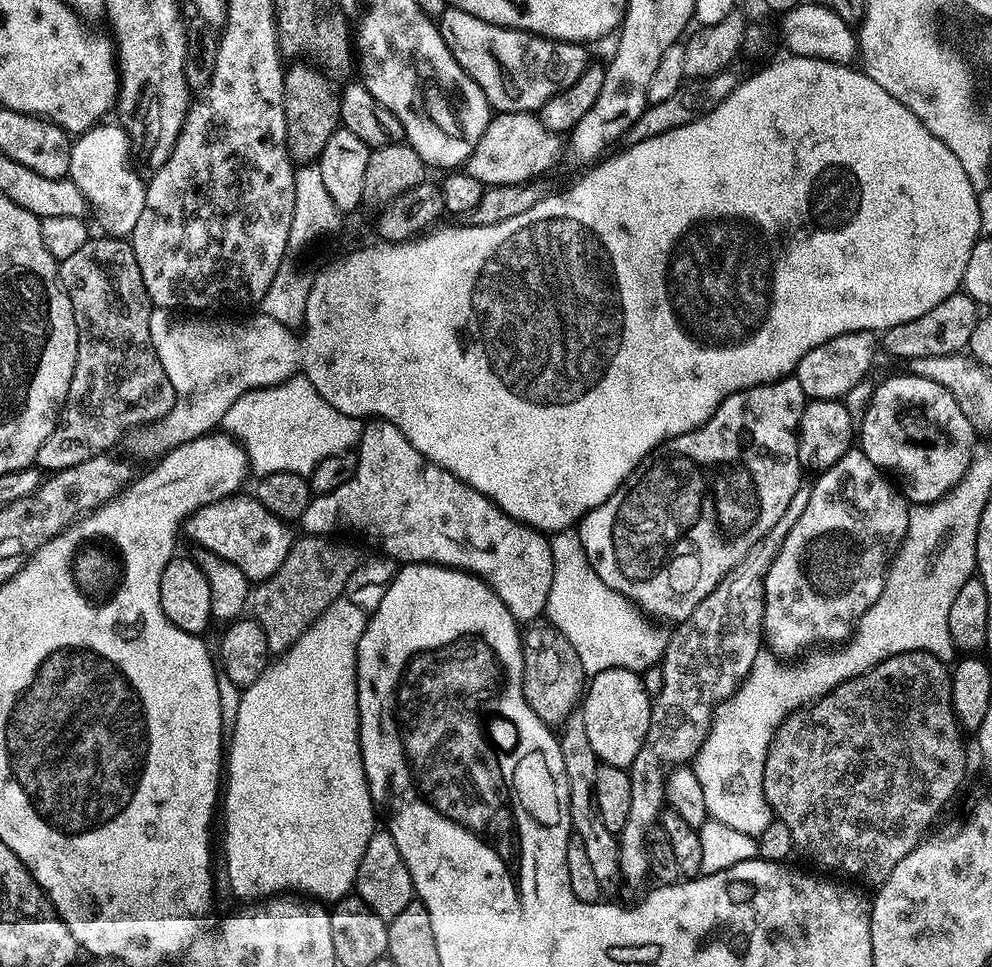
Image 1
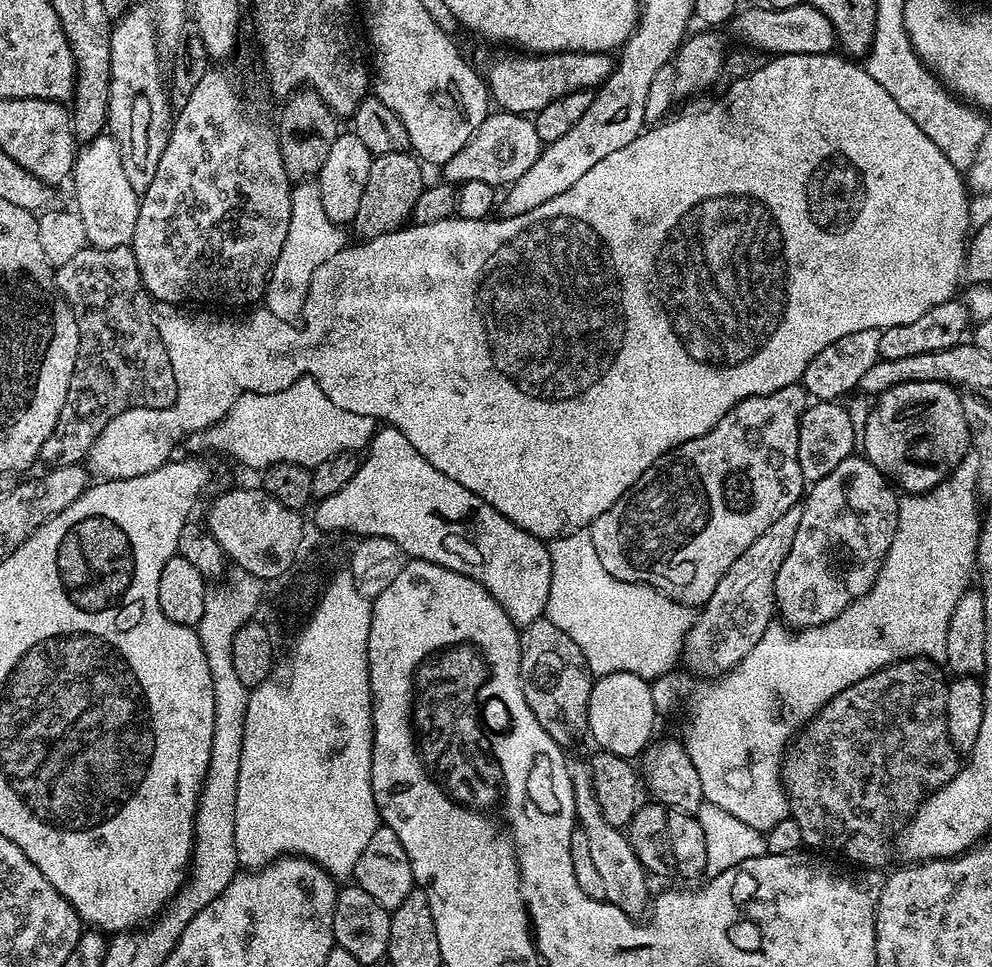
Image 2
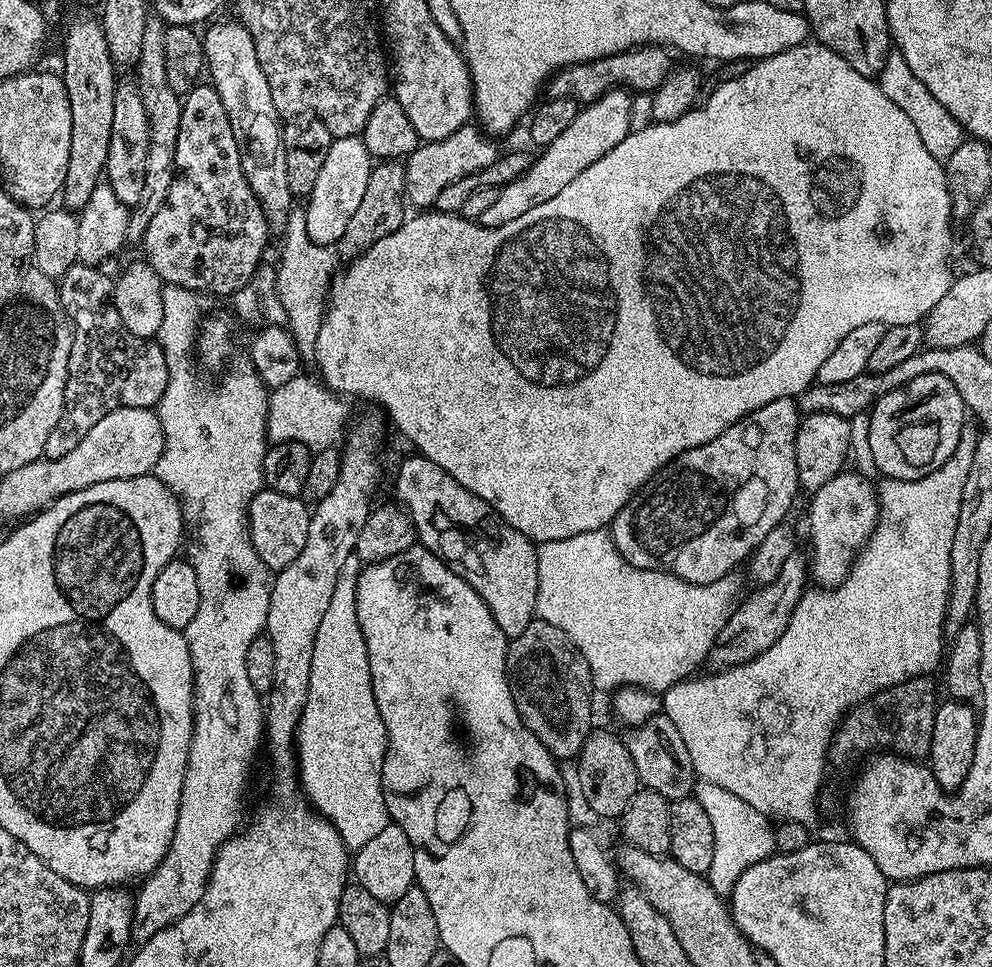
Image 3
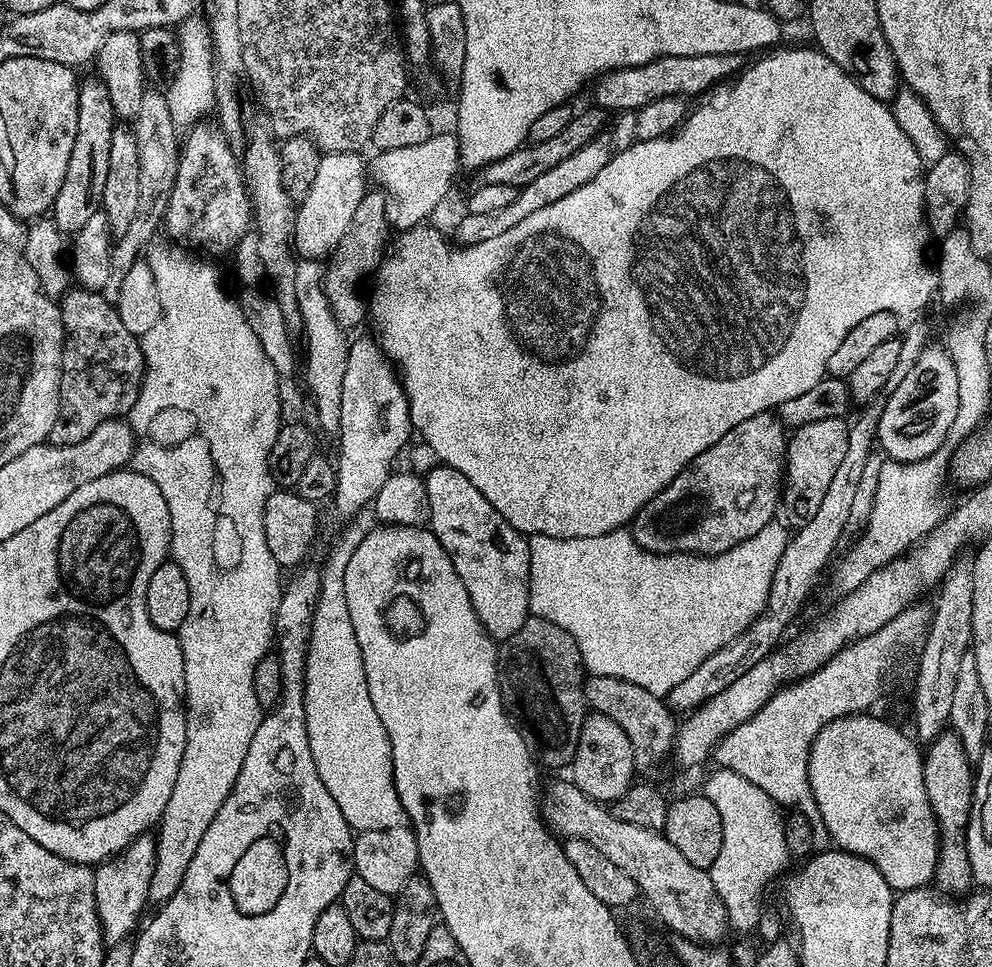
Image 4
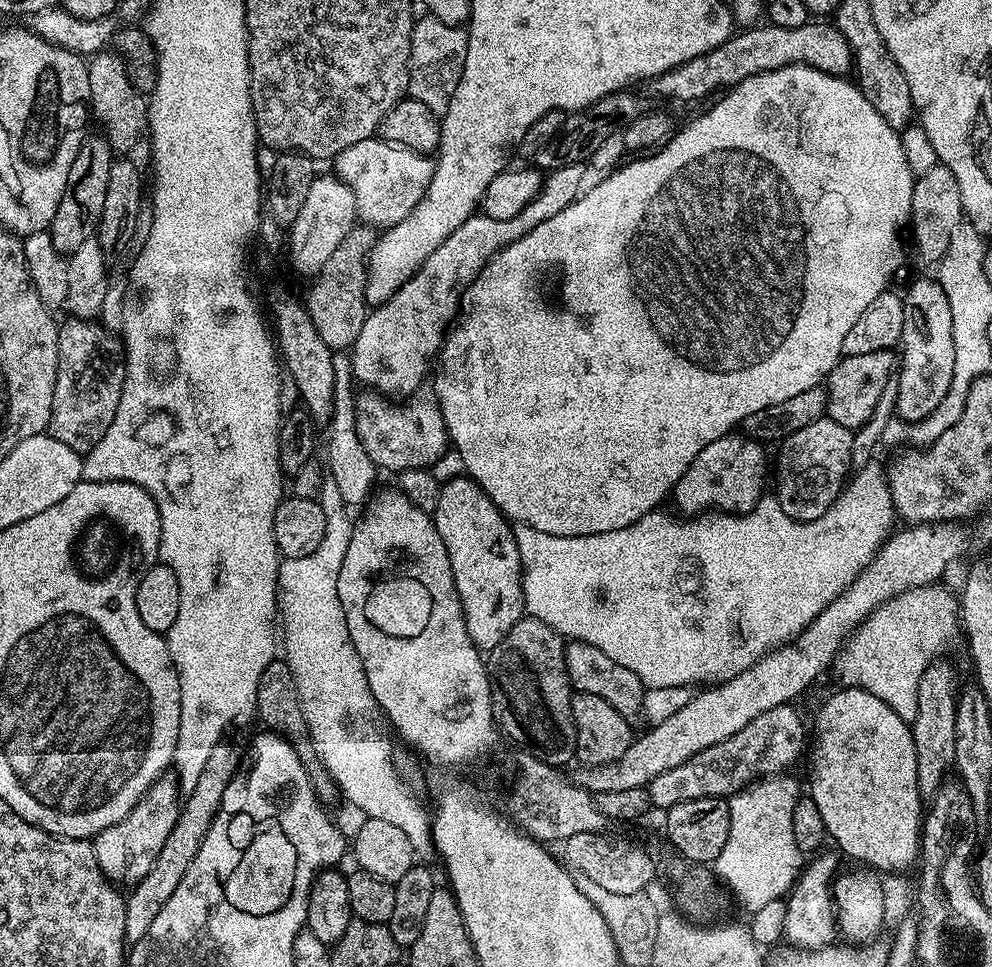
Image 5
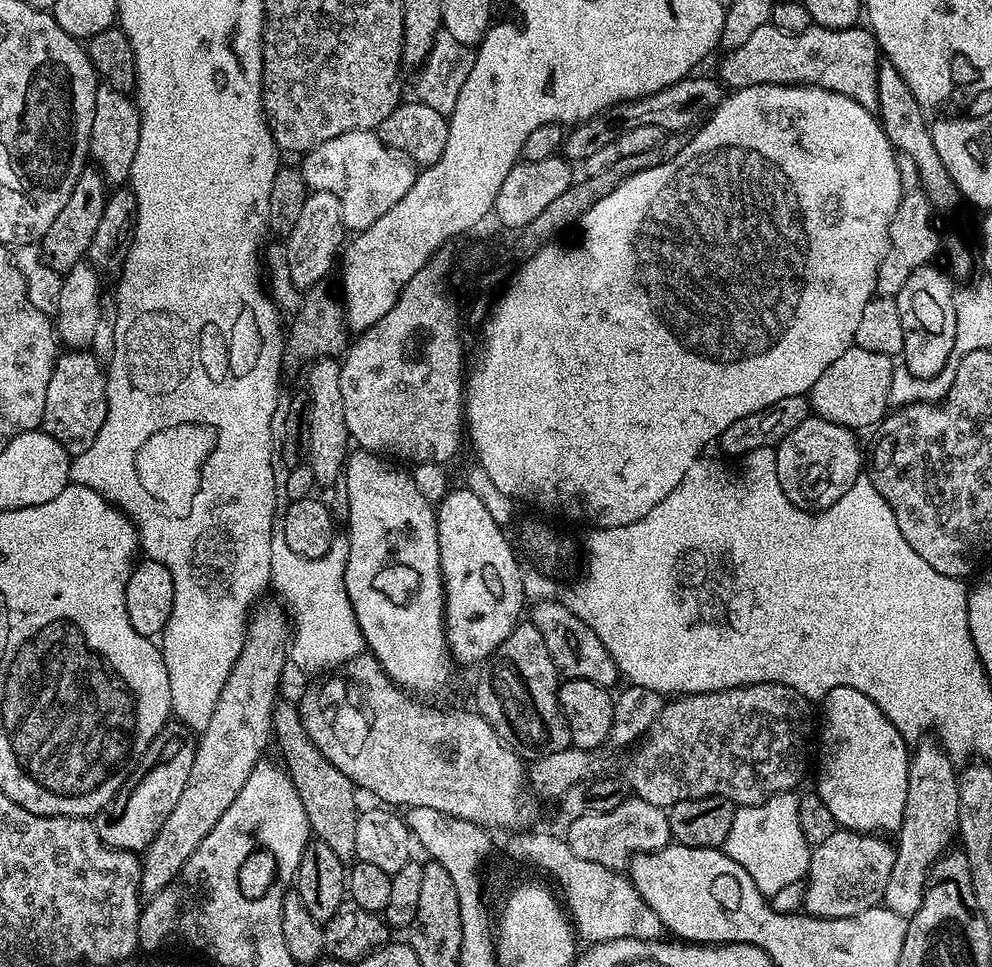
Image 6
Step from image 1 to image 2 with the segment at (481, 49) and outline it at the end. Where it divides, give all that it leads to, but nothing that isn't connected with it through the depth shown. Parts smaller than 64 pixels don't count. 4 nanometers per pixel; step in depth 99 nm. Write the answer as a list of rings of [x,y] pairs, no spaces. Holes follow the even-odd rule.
[[[504,50],[501,56],[492,60],[492,65],[486,71],[486,83],[491,99],[497,109],[521,114],[535,114],[541,112],[550,102],[558,98],[566,98],[566,94],[574,94],[583,88],[595,90],[610,78],[614,67],[614,60],[607,52],[541,52],[529,54],[523,50]]]

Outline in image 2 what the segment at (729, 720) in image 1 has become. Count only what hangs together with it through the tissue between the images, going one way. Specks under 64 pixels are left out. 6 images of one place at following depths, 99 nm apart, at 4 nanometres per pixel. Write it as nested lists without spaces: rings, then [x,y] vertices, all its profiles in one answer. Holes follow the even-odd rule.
[[[962,457],[948,473],[948,477],[938,486],[928,492],[909,493],[901,497],[898,526],[894,538],[890,542],[890,550],[882,562],[876,581],[872,583],[872,589],[861,600],[855,600],[849,608],[842,610],[842,614],[838,614],[830,622],[813,628],[789,631],[783,623],[768,624],[762,638],[758,638],[754,650],[750,650],[750,654],[746,654],[746,658],[742,658],[742,662],[738,662],[736,668],[731,668],[723,676],[709,679],[707,682],[696,682],[696,685],[693,686],[692,693],[688,696],[688,712],[692,717],[688,720],[688,729],[684,732],[682,743],[690,754],[690,762],[694,762],[694,770],[698,770],[698,779],[702,782],[702,794],[705,801],[726,810],[726,814],[734,814],[734,818],[738,818],[738,822],[746,822],[746,826],[754,826],[754,830],[765,834],[774,826],[778,826],[778,822],[789,819],[788,796],[784,793],[782,783],[782,765],[797,733],[824,709],[826,702],[830,702],[830,698],[842,694],[842,690],[846,690],[846,686],[854,686],[854,682],[862,682],[862,678],[866,678],[886,666],[914,657],[926,657],[939,664],[945,663],[946,629],[949,626],[950,615],[954,612],[955,603],[971,585],[972,580],[970,579],[973,579],[973,576],[974,572],[968,568],[968,460]]]

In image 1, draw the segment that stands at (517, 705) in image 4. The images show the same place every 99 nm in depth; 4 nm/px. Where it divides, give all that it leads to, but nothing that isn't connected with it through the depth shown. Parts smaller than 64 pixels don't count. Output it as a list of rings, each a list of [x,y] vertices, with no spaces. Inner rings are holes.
[[[536,622],[522,636],[524,646],[524,697],[538,714],[542,723],[549,726],[563,725],[569,713],[575,711],[586,691],[586,677],[582,661],[570,642],[557,628],[547,622]]]

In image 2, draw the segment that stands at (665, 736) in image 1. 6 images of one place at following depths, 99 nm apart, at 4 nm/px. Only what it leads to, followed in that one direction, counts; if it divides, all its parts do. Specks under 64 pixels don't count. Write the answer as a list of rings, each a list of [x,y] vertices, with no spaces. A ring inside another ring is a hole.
[[[803,503],[790,506],[782,518],[775,522],[738,558],[734,558],[734,566],[722,574],[722,582],[714,586],[714,594],[699,609],[692,623],[692,629],[684,639],[682,653],[683,667],[688,667],[696,678],[715,678],[723,676],[731,668],[736,668],[750,650],[762,638],[768,624],[773,623],[776,607],[776,579],[782,562],[786,562],[786,554],[790,554],[790,546],[794,546],[794,538],[798,534],[798,525],[802,523]]]

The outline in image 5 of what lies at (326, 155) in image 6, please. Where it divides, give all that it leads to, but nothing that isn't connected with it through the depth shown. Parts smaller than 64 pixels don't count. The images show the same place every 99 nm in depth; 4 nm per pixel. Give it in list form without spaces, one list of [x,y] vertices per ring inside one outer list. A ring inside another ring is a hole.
[[[373,138],[346,146],[334,158],[335,175],[354,190],[356,215],[359,223],[377,230],[393,228],[406,214],[422,202],[436,169],[433,157],[423,152],[404,148],[401,144],[390,144],[387,140]]]

